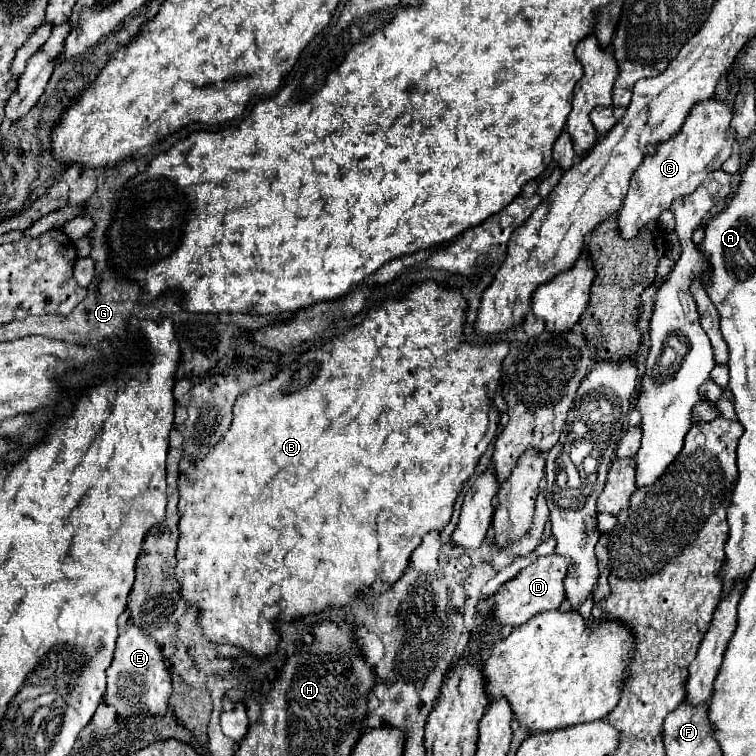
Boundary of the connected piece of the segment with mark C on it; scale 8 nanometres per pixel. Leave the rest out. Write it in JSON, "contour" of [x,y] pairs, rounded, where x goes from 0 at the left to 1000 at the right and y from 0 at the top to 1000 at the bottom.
{"contour":[[[947,128],[926,134],[923,139],[918,139],[918,144],[913,144],[913,152],[902,163],[902,171],[889,184],[870,189],[865,202],[852,205],[849,218],[833,237],[831,258],[817,282],[820,311],[825,316],[839,316],[844,306],[854,295],[868,292],[894,261],[918,255],[918,250],[934,237],[934,231],[942,224],[950,224],[966,208],[971,197],[968,192],[974,187],[974,173],[966,165],[968,142],[971,139]]]}

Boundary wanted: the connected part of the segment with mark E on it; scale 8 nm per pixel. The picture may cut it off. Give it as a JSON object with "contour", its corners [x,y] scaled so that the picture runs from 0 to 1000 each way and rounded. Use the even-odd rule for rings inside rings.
{"contour":[[[177,824],[167,827],[167,835],[156,843],[151,874],[143,885],[143,911],[140,930],[153,935],[156,946],[172,946],[183,938],[193,938],[201,946],[217,946],[222,938],[222,925],[228,917],[228,898],[214,869],[212,853]]]}

